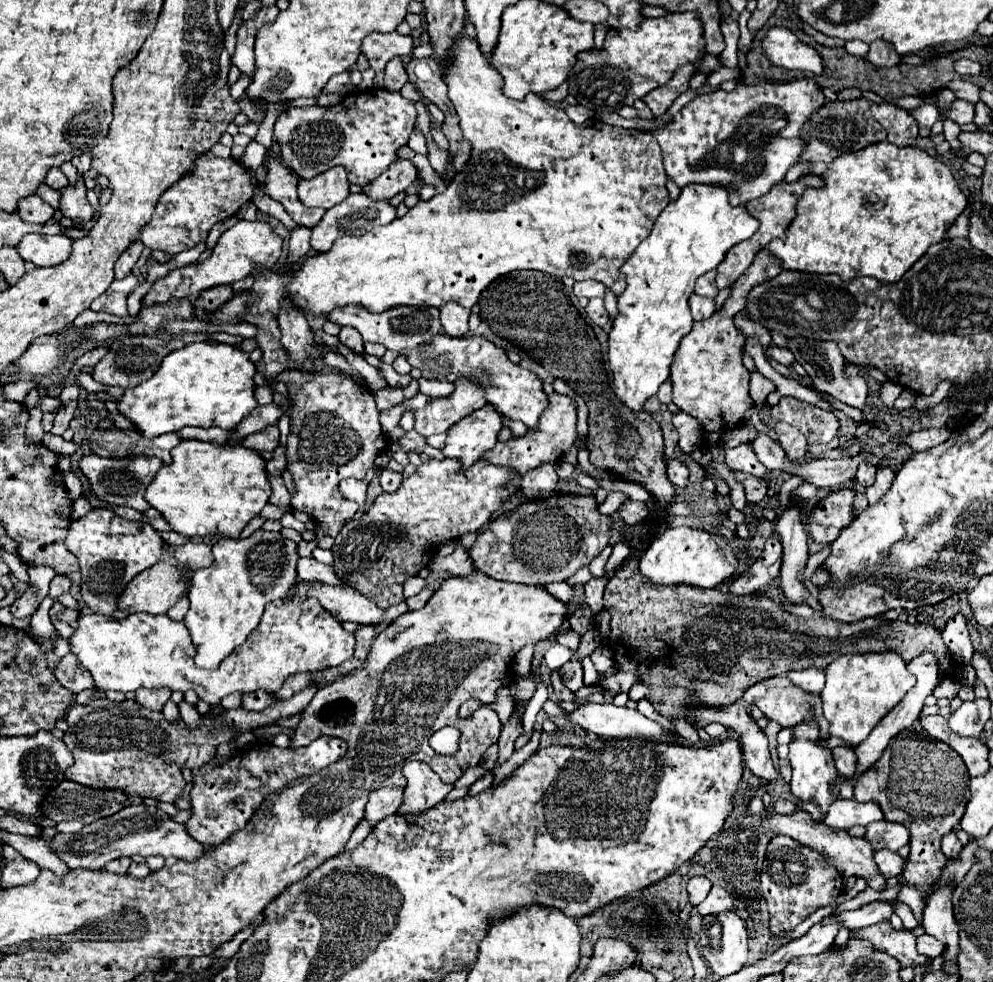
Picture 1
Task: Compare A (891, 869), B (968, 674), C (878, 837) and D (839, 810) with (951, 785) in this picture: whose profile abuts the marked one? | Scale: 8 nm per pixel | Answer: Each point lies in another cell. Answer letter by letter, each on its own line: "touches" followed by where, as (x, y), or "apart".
A: touches (903, 870)
B: apart
C: touches (900, 824)
D: touches (871, 801)

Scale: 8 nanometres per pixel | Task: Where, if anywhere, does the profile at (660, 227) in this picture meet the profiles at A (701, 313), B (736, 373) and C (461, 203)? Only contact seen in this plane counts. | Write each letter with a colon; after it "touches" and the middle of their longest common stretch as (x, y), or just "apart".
A: touches (689, 308)
B: touches (677, 348)
C: touches (636, 249)

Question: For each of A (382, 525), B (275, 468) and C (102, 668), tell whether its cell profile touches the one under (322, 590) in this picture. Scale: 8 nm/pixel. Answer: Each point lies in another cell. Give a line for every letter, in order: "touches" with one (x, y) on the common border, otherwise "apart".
A: touches (365, 596)
B: apart
C: touches (322, 607)

